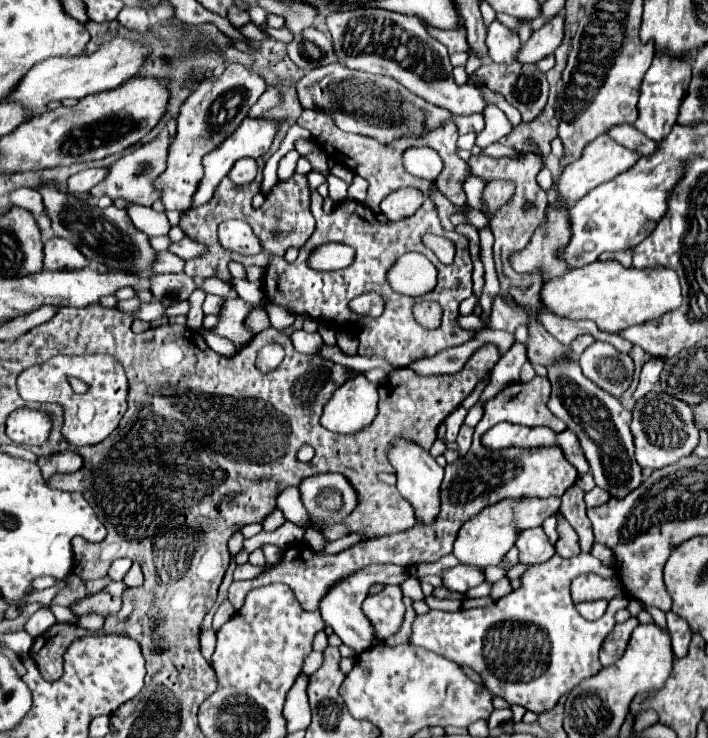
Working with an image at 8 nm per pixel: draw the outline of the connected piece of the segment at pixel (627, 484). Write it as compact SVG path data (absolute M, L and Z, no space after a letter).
M573 354L549 364L547 378L553 388L547 408L557 418L561 418L569 430L577 434L585 458L591 466L595 484L619 500L631 494L635 488L639 488L643 476L641 476L641 466L637 464L633 454L633 436L629 430L631 412L625 410L617 398L607 396L607 392L591 384L591 380L583 376L579 362Z

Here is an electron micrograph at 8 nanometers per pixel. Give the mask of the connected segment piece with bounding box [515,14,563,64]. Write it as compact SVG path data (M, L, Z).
M555 16L551 18L541 30L533 32L531 38L521 46L521 50L517 52L515 60L523 62L523 64L535 64L541 58L553 54L557 50L557 46L563 40L563 16Z

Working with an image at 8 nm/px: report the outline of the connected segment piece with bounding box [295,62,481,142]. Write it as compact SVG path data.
M335 62L323 68L313 68L297 82L297 98L303 108L319 108L327 112L341 130L355 134L369 134L379 142L393 142L399 134L417 134L423 130L425 122L431 120L435 128L441 120L453 118L461 134L479 132L481 116L451 116L447 110L423 102L419 96L407 92L399 82L389 76L373 76L367 72L355 72Z

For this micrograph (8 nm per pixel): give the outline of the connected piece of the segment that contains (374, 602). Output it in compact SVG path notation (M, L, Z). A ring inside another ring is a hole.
M385 586L379 594L365 598L361 610L371 622L377 640L385 640L387 636L399 630L405 614L405 606L401 598L403 596L399 586Z

